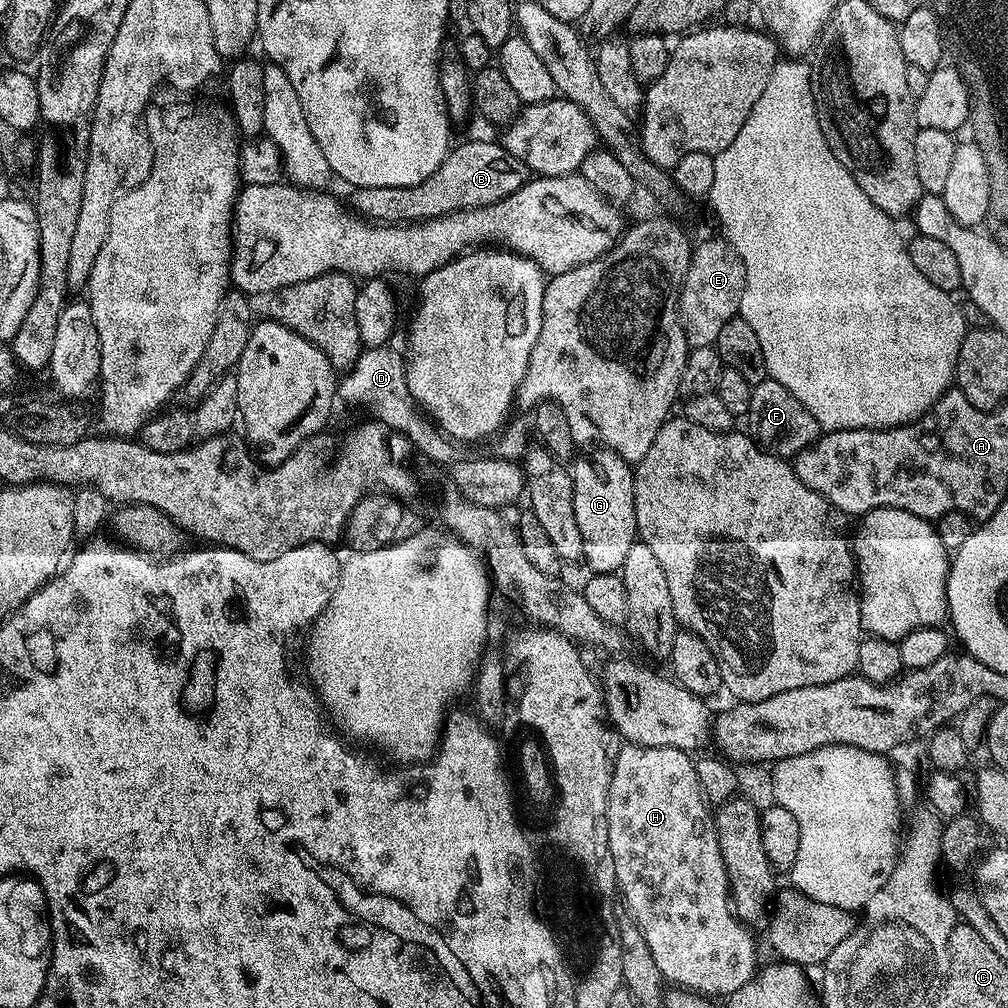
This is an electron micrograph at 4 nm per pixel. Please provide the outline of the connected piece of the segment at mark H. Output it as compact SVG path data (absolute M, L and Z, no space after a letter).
M625 743L617 751L616 762L612 765L612 781L608 795L608 829L610 830L610 854L614 858L616 871L616 887L619 899L624 899L628 907L627 915L642 930L642 938L654 956L654 966L658 966L661 976L669 985L685 992L695 992L697 996L709 998L726 998L734 990L746 986L758 971L756 964L756 940L753 929L737 918L728 890L728 875L722 862L722 850L718 850L718 834L713 809L709 801L704 799L704 791L700 788L698 774L693 757L677 748L643 748L637 744Z

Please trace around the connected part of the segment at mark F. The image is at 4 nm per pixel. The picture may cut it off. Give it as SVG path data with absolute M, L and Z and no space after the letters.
M771 378L753 387L746 423L752 439L764 451L785 458L794 458L822 435L820 423L816 421L814 414L810 414L810 410L806 410L806 406L802 406L802 402L798 402L798 398L790 394L790 390L786 390L786 386Z

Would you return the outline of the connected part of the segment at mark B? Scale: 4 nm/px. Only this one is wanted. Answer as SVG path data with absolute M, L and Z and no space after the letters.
M468 140L451 149L447 158L426 178L426 182L418 182L418 186L366 186L357 188L351 194L355 215L378 224L394 224L403 226L406 224L418 224L422 220L433 220L439 216L445 216L451 212L465 212L482 206L490 206L518 190L528 183L530 173L522 160L514 158L505 150L503 143L491 144L488 140Z

